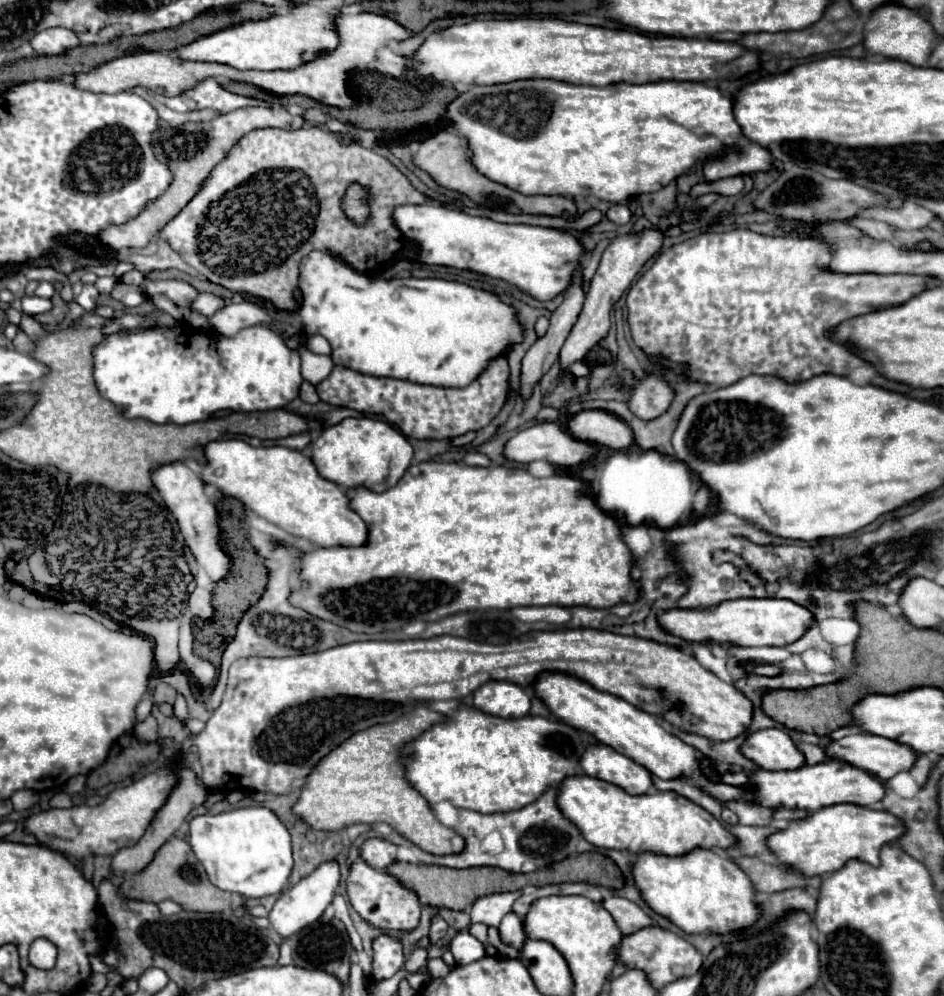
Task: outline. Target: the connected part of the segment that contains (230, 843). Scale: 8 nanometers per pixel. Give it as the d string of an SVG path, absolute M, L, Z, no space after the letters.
M244 806L220 814L202 814L194 816L188 824L188 844L192 846L196 858L202 862L210 882L226 892L238 892L246 898L264 898L278 894L286 888L288 876L292 872L292 848L290 832L278 820L278 816L264 806Z

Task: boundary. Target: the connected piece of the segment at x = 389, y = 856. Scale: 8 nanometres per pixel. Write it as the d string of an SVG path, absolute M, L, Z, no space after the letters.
M372 838L362 846L362 860L368 862L372 868L388 870L388 866L396 862L396 850L396 844L382 838Z

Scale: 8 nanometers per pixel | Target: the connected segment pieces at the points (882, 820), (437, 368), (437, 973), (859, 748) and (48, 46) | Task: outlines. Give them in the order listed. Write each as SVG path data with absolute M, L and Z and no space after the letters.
M834 804L818 812L812 812L808 818L792 822L786 830L770 836L768 846L782 862L790 864L804 876L824 876L832 874L848 860L860 860L870 866L880 866L880 850L886 844L894 844L906 834L904 822L886 812L872 810L858 804Z
M310 252L310 256L302 260L300 290L302 304L298 314L306 332L320 334L330 342L332 360L338 366L354 368L370 376L398 376L402 380L414 380L416 384L464 388L474 382L494 358L508 356L508 348L520 344L524 338L518 310L492 292L440 278L372 280L346 268L342 260L334 260L328 252Z
M434 958L434 960L428 962L428 974L430 974L432 978L442 978L442 976L446 976L450 970L452 970L452 966L446 966L446 964L442 962L442 958Z
M854 734L854 736L846 736L842 740L830 742L826 746L826 754L830 758L838 756L844 762L848 762L852 766L858 766L862 770L868 770L868 772L872 772L874 776L878 776L882 780L890 780L892 776L896 776L900 772L908 772L916 764L916 760L918 760L918 752L912 750L910 746L900 744L896 740L890 740L890 738L874 736L874 734Z
M48 28L46 32L34 36L30 44L38 56L62 56L62 52L76 48L80 40L78 36L74 36L74 32L66 28Z

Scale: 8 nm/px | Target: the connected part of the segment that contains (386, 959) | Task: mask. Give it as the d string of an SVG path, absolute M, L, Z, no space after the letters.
M380 936L374 940L374 962L370 976L374 980L384 980L394 976L404 966L404 952L396 938Z

